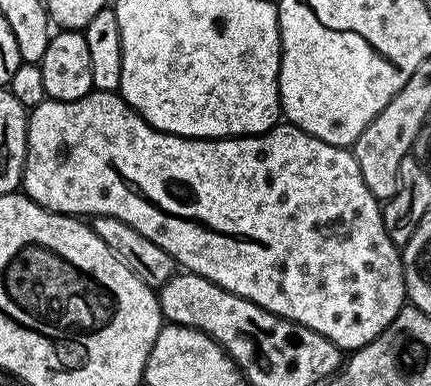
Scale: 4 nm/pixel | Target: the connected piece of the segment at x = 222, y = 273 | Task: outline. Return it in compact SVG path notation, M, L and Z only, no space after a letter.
M96 89L90 91L88 95L79 97L75 101L59 101L58 99L50 99L47 97L39 106L32 108L32 110L28 112L27 118L29 120L29 128L27 129L27 145L25 146L23 191L29 198L36 201L40 207L45 207L49 211L58 211L61 215L72 215L74 217L96 217L99 215L119 217L119 221L127 221L127 225L131 225L131 229L139 229L139 233L143 233L143 237L155 241L155 245L159 245L159 249L167 249L167 253L171 253L171 257L174 261L184 268L186 272L207 277L215 285L219 285L223 289L227 289L231 293L235 293L239 297L243 297L247 301L251 301L255 305L259 305L263 309L267 309L279 317L295 321L299 325L303 325L307 329L311 329L315 333L327 337L336 347L341 348L342 352L345 353L358 351L363 345L375 341L375 337L379 337L379 333L383 333L383 329L387 329L387 325L391 325L391 321L395 321L395 317L401 312L402 307L406 306L407 296L405 293L405 274L403 273L403 265L401 264L401 251L391 241L391 237L387 237L387 229L383 225L383 217L381 216L383 210L382 204L373 196L371 189L367 189L367 181L363 181L363 173L359 173L359 161L355 161L352 150L336 147L327 141L319 141L319 137L309 135L303 129L293 126L293 124L288 121L273 127L270 131L265 132L265 134L260 137L184 139L181 135L168 135L166 131L155 130L142 115L137 114L137 112L121 98L118 92L98 91Z

